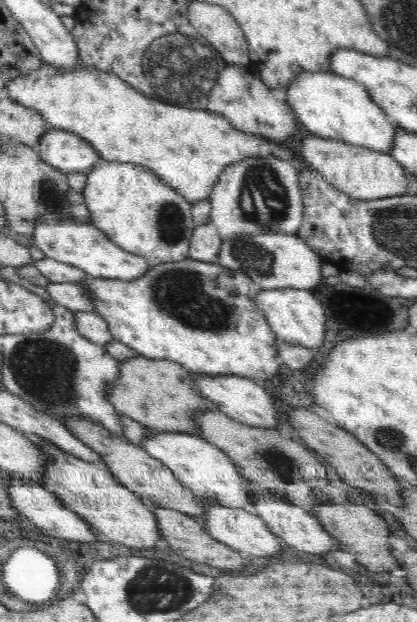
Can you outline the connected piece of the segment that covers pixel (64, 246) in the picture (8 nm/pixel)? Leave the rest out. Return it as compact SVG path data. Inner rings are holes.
M40 216L31 236L33 244L48 258L77 266L95 278L136 280L151 266L146 257L124 250L93 224L76 222L73 218Z

